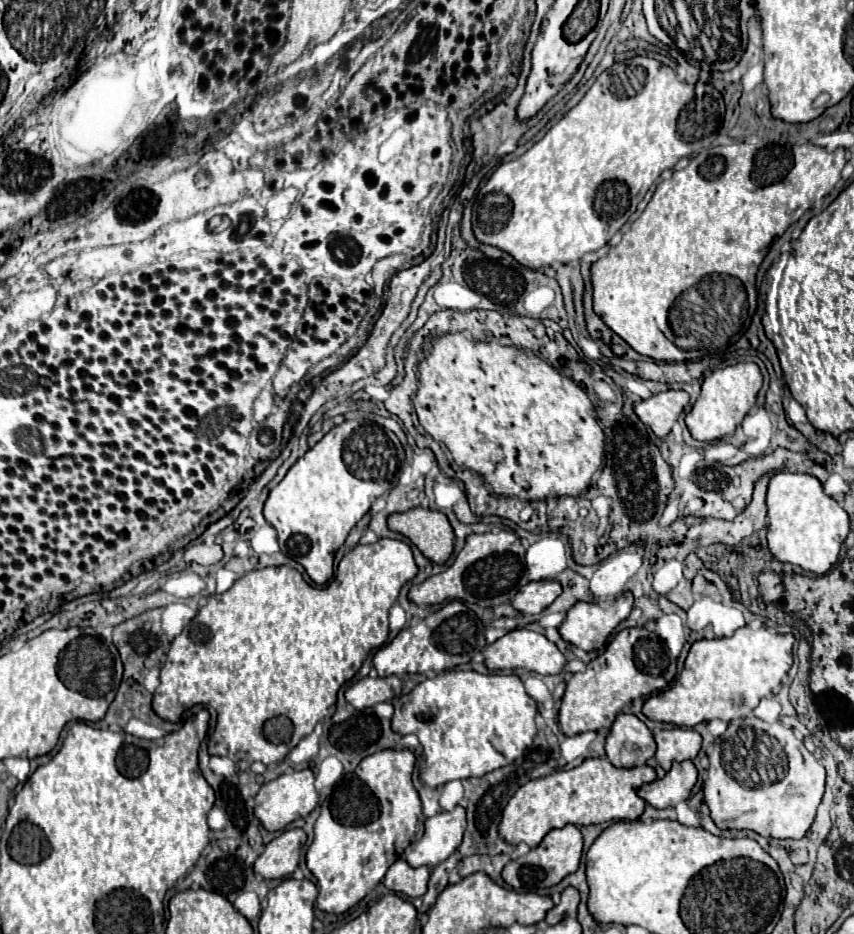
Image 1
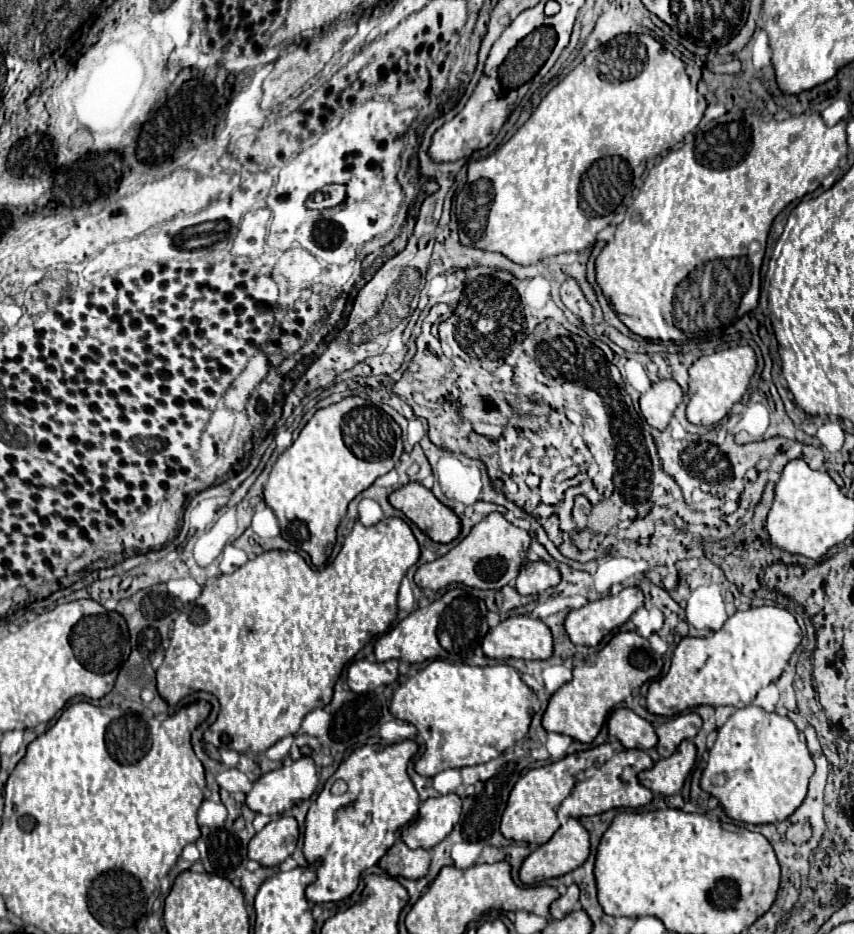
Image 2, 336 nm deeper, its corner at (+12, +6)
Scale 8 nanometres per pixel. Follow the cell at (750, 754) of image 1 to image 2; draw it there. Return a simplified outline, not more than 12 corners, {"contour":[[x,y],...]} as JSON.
{"contour":[[744,706],[700,786],[730,818],[786,820],[812,756],[794,722]]}

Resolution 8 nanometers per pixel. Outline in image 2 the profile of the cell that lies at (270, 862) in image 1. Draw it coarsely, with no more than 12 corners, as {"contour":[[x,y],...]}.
{"contour":[[278,816],[248,844],[262,866],[284,862],[296,848],[298,822]]}

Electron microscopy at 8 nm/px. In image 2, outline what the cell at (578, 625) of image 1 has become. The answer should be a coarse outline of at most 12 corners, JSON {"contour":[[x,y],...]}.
{"contour":[[640,588],[566,616],[574,644],[598,646],[644,604]]}

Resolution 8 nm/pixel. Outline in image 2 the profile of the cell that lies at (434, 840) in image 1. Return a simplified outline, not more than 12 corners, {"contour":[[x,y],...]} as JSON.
{"contour":[[458,794],[428,798],[402,830],[408,848],[434,848],[456,826]]}

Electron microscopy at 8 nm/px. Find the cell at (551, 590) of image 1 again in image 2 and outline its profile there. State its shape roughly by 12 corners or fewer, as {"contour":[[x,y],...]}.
{"contour":[[528,562],[516,578],[524,596],[560,582],[548,562]]}

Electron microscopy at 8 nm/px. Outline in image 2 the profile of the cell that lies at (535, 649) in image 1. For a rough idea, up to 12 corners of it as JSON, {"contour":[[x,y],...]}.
{"contour":[[512,616],[484,636],[486,656],[548,660],[552,632]]}

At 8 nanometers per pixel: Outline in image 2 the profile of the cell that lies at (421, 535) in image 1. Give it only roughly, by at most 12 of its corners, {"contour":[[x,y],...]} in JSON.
{"contour":[[410,482],[390,494],[426,536],[448,544],[460,518],[432,490]]}

